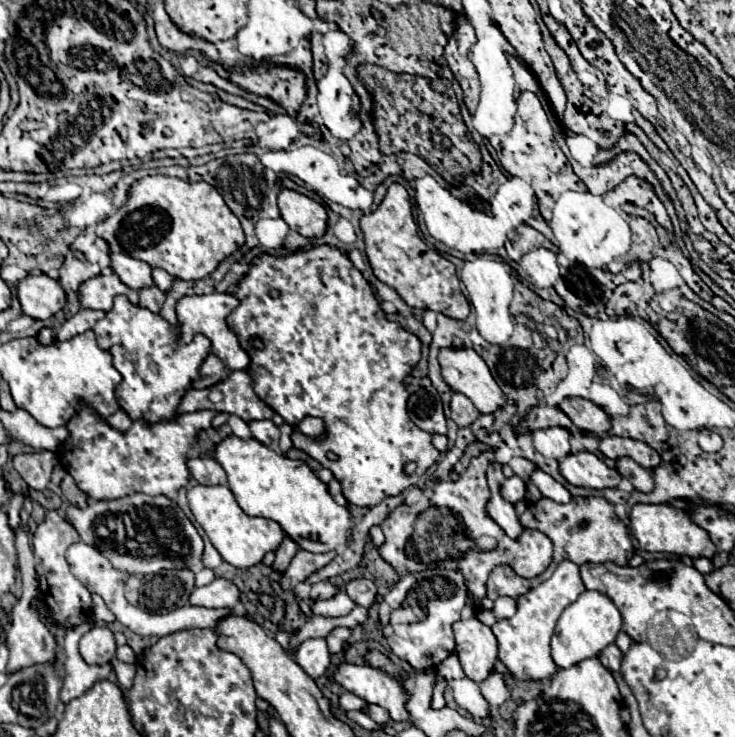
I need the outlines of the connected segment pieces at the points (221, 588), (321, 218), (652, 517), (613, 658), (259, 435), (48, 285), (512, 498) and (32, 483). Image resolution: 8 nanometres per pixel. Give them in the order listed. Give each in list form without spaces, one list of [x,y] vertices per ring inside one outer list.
[[[214,579],[210,585],[194,589],[190,595],[190,603],[214,609],[234,609],[240,603],[240,591],[228,579]]]
[[[282,189],[278,195],[278,207],[280,207],[280,217],[288,223],[292,231],[298,231],[304,237],[322,237],[326,231],[326,209],[292,189]]]
[[[634,505],[630,511],[630,531],[642,551],[666,551],[688,557],[712,557],[716,547],[712,545],[706,531],[692,523],[688,513],[672,505]]]
[[[612,643],[612,645],[608,645],[608,647],[604,647],[604,649],[600,651],[598,659],[600,659],[600,663],[602,663],[606,669],[618,671],[618,669],[620,669],[620,663],[622,663],[622,651]]]
[[[270,419],[250,421],[248,425],[250,425],[250,431],[252,431],[252,437],[258,439],[260,443],[264,443],[264,445],[274,445],[274,443],[278,443],[280,429],[278,429]]]
[[[32,273],[18,283],[18,301],[24,315],[48,319],[64,307],[66,295],[58,281],[44,273]]]
[[[514,475],[514,477],[510,477],[510,479],[504,479],[504,483],[502,483],[502,487],[500,487],[500,495],[502,495],[506,501],[510,501],[510,503],[518,503],[518,501],[522,501],[524,495],[526,495],[526,483],[524,483],[518,475]]]
[[[40,451],[34,455],[16,455],[12,459],[14,469],[32,489],[46,489],[52,477],[54,463],[56,463],[56,455],[50,451]]]

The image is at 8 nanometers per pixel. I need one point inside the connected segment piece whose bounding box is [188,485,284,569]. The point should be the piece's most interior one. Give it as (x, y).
(242, 540)

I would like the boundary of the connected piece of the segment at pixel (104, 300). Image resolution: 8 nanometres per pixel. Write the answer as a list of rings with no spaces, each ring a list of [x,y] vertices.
[[[98,275],[94,279],[88,279],[82,283],[80,291],[80,305],[86,309],[100,309],[100,311],[110,311],[112,299],[116,295],[126,295],[130,303],[138,305],[138,293],[130,287],[126,287],[118,275]]]

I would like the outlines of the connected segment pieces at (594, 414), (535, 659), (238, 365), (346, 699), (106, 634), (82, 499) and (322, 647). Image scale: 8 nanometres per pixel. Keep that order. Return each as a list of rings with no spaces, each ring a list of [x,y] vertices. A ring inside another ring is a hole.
[[[568,397],[560,403],[560,409],[572,419],[572,423],[588,433],[608,433],[612,423],[610,417],[606,415],[606,411],[602,411],[602,407],[598,407],[596,403],[582,399],[582,397]]]
[[[562,561],[554,575],[546,581],[542,581],[538,587],[530,589],[526,595],[520,595],[516,599],[516,613],[510,619],[498,619],[492,625],[492,631],[498,639],[498,657],[508,667],[508,671],[516,679],[546,679],[552,673],[556,673],[556,663],[550,655],[550,637],[554,633],[556,621],[562,615],[562,611],[578,599],[578,595],[584,591],[584,583],[580,579],[580,571],[576,563]]]
[[[210,293],[210,295],[190,295],[190,297],[182,297],[176,303],[176,315],[178,315],[178,343],[184,343],[184,333],[188,333],[192,329],[192,333],[202,333],[204,337],[210,339],[210,353],[214,353],[218,359],[222,359],[224,367],[228,371],[238,371],[238,369],[246,369],[250,365],[250,357],[246,355],[246,351],[240,347],[238,337],[228,329],[226,325],[226,317],[230,311],[234,311],[238,307],[238,299],[232,297],[230,293]]]
[[[344,691],[344,693],[340,695],[340,709],[344,709],[344,711],[350,711],[350,709],[362,711],[364,707],[366,707],[366,701],[362,701],[360,697],[356,697],[354,693]]]
[[[92,627],[80,639],[80,655],[88,665],[104,665],[116,653],[114,635],[108,627]]]
[[[64,475],[60,489],[62,489],[62,499],[66,499],[68,503],[72,503],[76,507],[86,507],[86,495],[78,489],[78,485],[74,483],[74,479],[70,475]]]
[[[308,639],[304,641],[296,655],[294,655],[294,661],[312,677],[320,677],[326,673],[326,669],[330,667],[330,653],[328,653],[328,647],[326,647],[326,641],[324,639]]]

